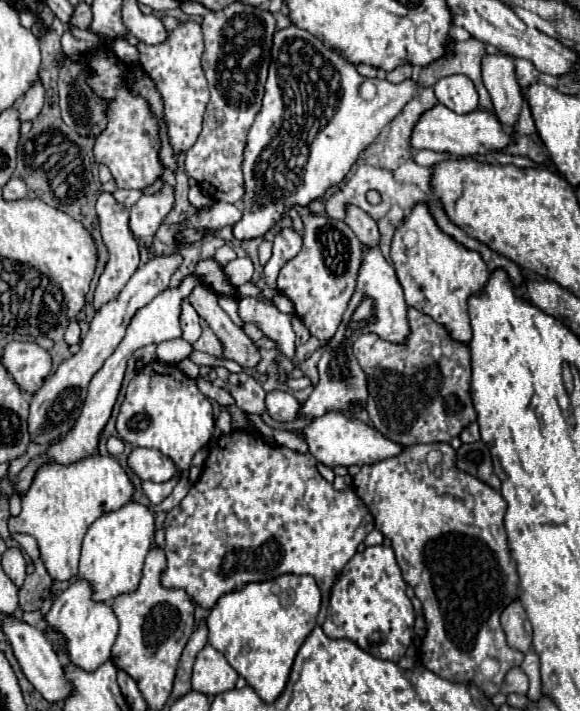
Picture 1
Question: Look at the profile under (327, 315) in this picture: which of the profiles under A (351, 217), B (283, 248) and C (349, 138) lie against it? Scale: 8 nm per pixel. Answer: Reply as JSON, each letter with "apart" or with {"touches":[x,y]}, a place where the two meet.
{"A":{"touches":[352,231]},"B":{"touches":[288,260]},"C":{"touches":[300,205]}}

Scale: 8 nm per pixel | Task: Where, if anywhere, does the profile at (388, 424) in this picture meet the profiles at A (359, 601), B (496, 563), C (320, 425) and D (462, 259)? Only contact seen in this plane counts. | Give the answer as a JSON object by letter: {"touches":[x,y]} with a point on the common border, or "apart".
{"A":"apart","B":{"touches":[426,443]},"C":{"touches":[388,437]},"D":{"touches":[439,323]}}

